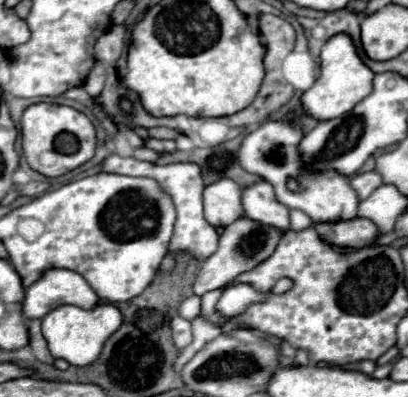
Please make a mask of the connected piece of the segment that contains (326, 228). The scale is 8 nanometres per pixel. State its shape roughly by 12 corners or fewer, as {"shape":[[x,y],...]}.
{"shape":[[362,217],[318,223],[326,243],[364,249],[380,237]]}

